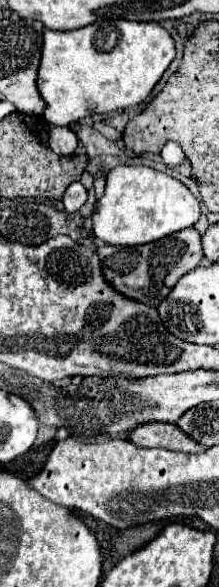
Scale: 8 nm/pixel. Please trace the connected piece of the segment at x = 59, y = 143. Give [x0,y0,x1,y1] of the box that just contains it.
[49,126,77,156]

